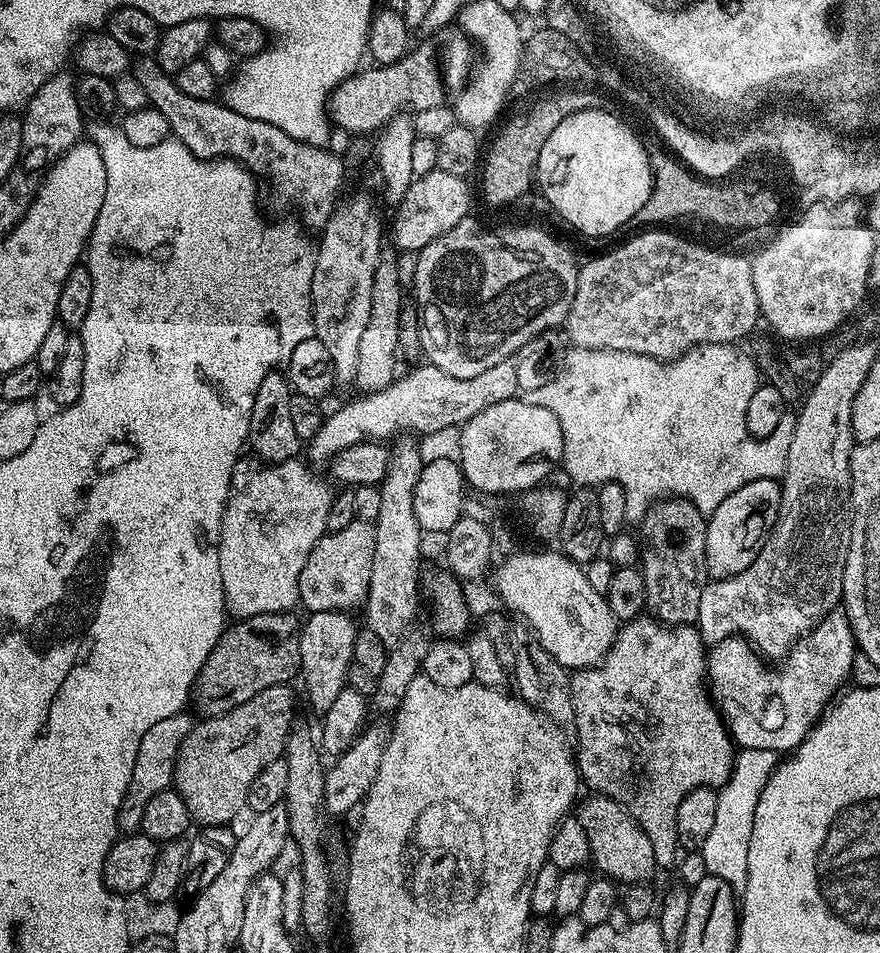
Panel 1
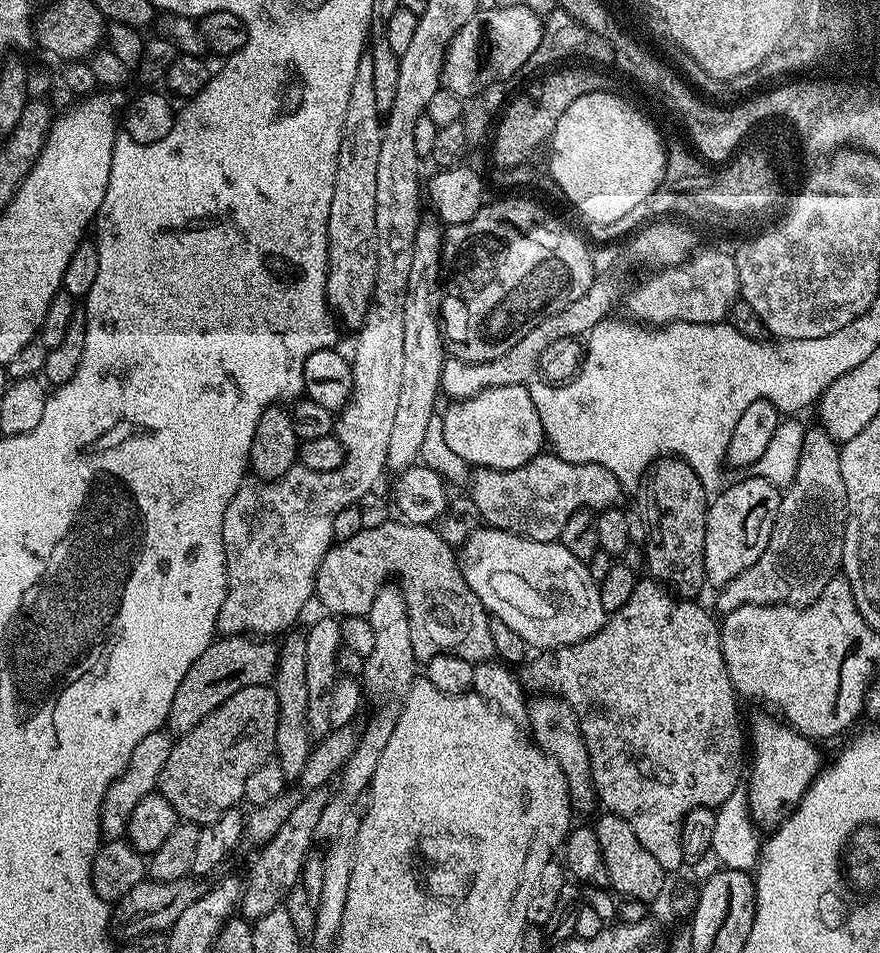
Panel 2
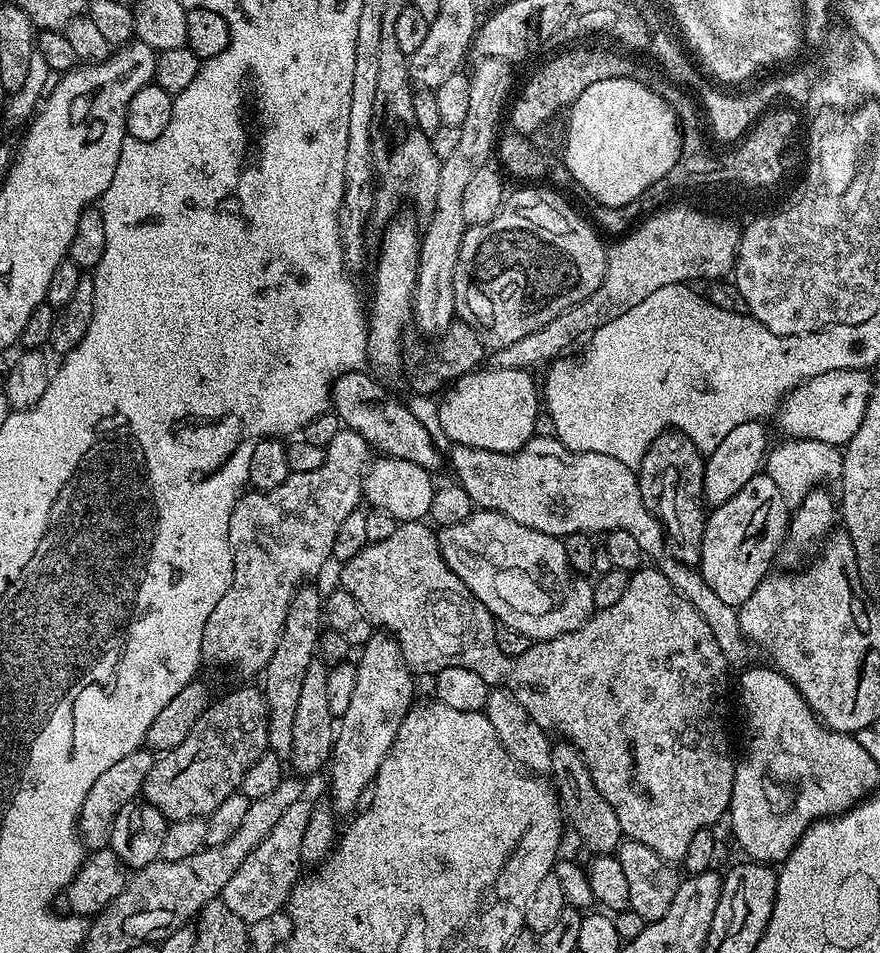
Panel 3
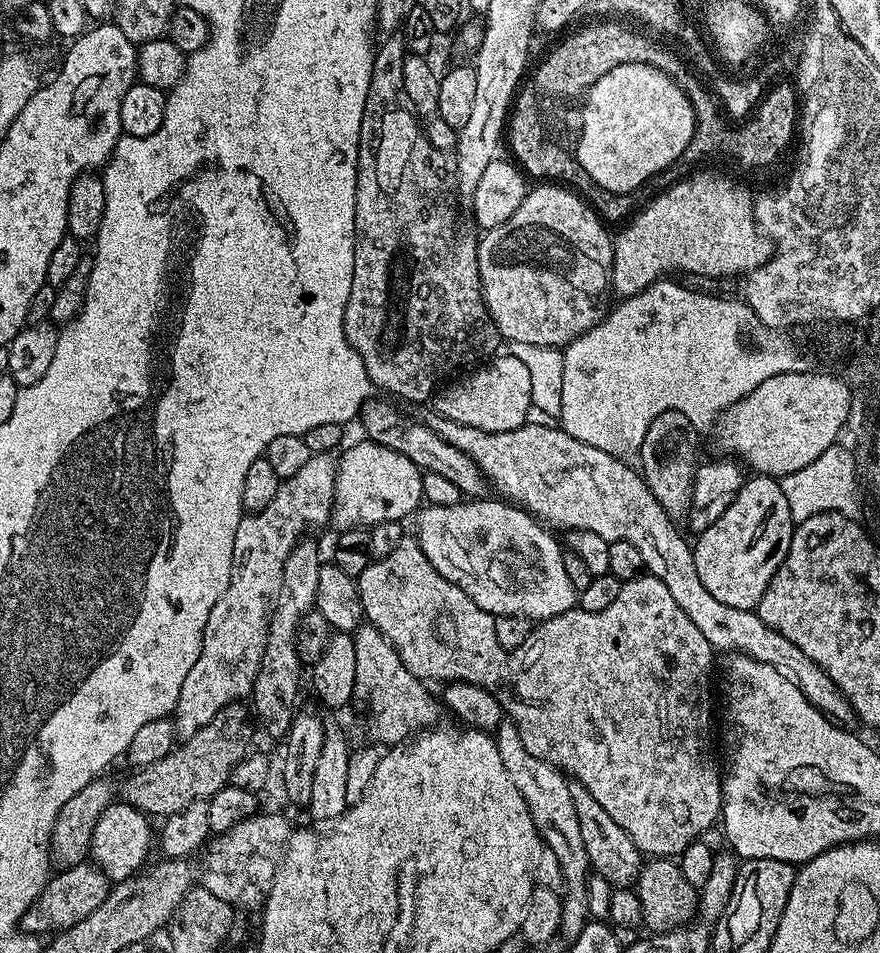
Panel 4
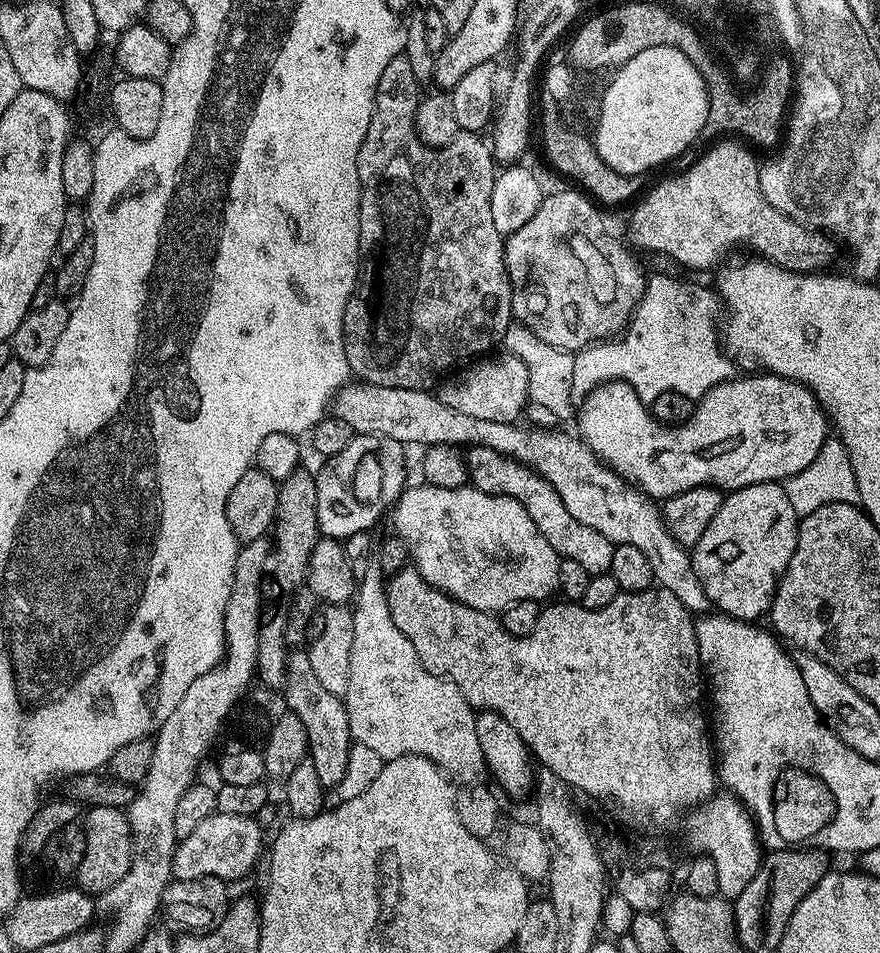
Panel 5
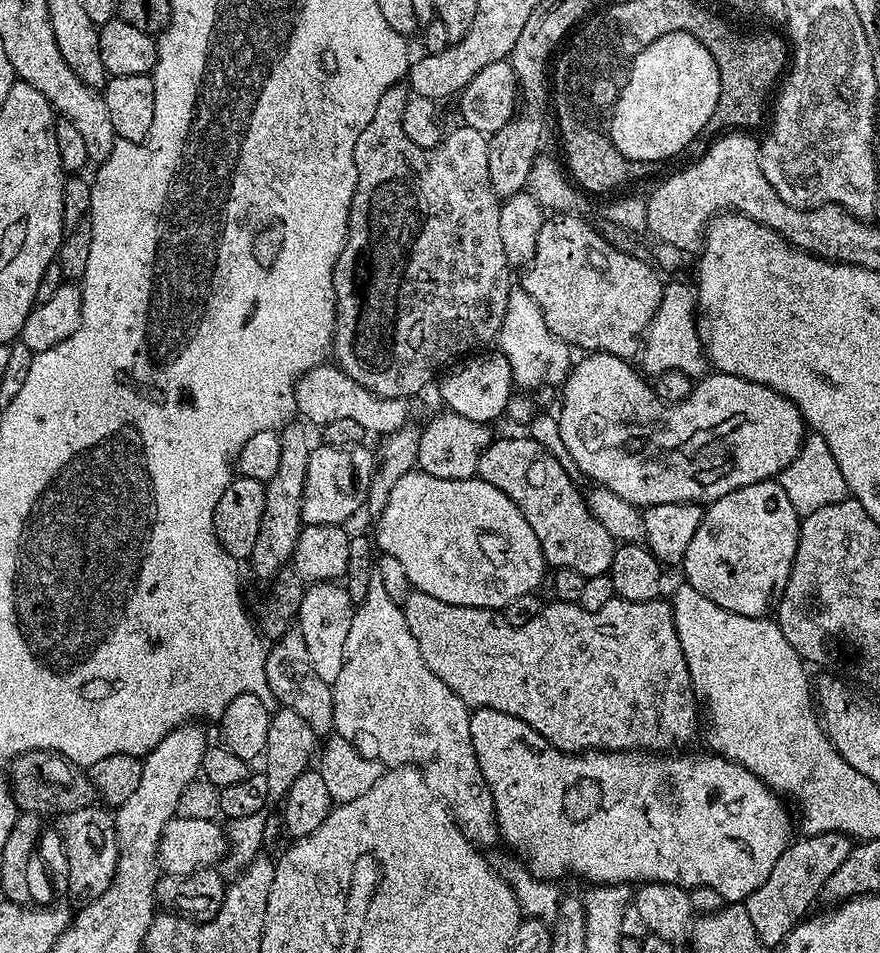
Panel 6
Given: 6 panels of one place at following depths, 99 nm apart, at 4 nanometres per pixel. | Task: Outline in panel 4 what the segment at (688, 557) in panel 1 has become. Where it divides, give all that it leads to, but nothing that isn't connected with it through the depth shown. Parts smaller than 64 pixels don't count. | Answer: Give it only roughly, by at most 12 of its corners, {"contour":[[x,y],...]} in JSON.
{"contour":[[682,410],[650,422],[638,468],[668,517],[687,517],[700,436]]}

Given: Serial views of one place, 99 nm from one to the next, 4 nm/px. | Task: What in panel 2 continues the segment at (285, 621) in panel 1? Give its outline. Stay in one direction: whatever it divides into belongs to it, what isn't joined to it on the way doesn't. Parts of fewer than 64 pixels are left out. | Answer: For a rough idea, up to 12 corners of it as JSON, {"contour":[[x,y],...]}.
{"contour":[[251,634],[213,639],[174,690],[184,736],[238,690],[268,684],[280,653]]}

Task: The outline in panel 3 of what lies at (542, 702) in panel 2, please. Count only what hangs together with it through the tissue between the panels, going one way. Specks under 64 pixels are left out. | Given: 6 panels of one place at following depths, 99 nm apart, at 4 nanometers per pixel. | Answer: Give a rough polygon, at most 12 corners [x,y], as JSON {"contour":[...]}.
{"contour":[[553,743],[550,780],[589,853],[615,853],[618,814],[573,744]]}

